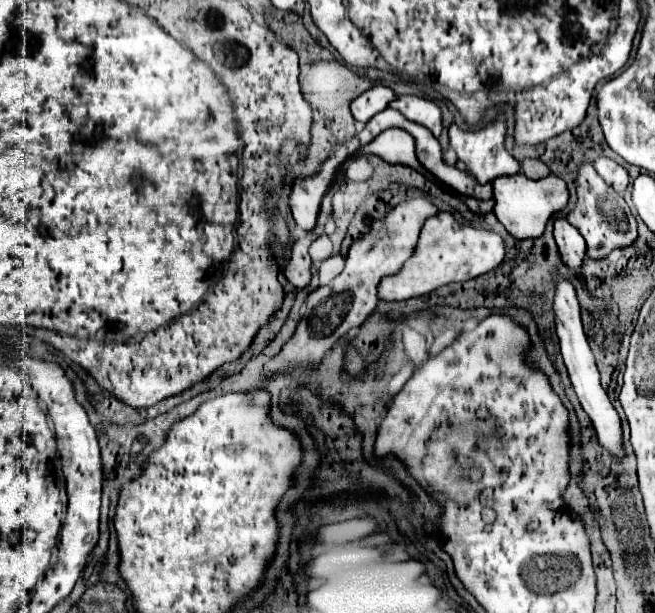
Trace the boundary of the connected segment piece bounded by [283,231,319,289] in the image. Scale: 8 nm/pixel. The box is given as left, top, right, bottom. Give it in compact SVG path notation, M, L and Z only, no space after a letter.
M309 231L305 237L297 239L291 247L291 253L287 257L287 263L285 263L285 277L289 283L293 283L295 287L303 289L309 285L311 281L311 257L309 257L309 245L311 241L317 237L319 233L317 231Z

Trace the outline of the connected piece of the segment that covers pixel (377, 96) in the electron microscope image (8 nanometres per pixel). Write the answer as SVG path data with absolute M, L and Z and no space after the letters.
M375 85L369 91L365 91L361 97L357 97L351 103L351 113L355 117L355 121L367 123L373 115L377 115L379 111L383 111L391 101L395 101L397 95L385 87L385 85Z

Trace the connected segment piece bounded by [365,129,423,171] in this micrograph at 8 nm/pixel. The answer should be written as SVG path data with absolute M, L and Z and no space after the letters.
M385 129L367 145L365 153L379 155L387 163L401 163L415 171L423 171L423 165L415 155L415 141L403 129Z

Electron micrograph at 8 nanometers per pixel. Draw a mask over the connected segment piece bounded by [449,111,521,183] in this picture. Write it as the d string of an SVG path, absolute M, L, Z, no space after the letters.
M499 111L497 119L487 123L481 129L461 129L457 125L449 127L449 141L451 147L457 153L457 159L463 161L463 165L469 169L471 175L477 177L477 181L481 183L491 183L495 177L501 175L515 175L519 173L519 161L511 157L511 153L505 149L505 133L507 133L507 123L505 123L505 113Z

